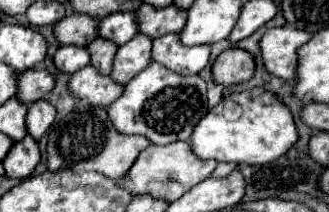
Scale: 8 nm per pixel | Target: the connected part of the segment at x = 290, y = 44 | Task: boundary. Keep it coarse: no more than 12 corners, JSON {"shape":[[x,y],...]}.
{"shape":[[288,25],[260,39],[264,67],[280,79],[296,77],[296,49],[310,33]]}

